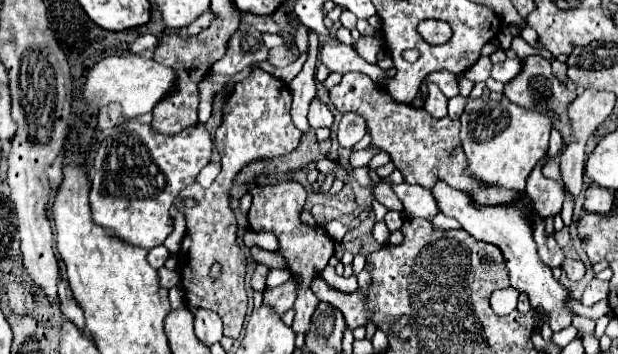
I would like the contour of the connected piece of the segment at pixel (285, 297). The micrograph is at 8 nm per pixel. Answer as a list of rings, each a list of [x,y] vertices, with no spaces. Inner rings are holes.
[[[292,276],[292,278],[290,278],[288,282],[284,282],[282,286],[266,288],[266,290],[264,290],[264,302],[270,304],[278,314],[284,314],[286,310],[290,310],[290,308],[294,306],[296,288],[298,288],[298,280],[296,280],[296,276]]]

